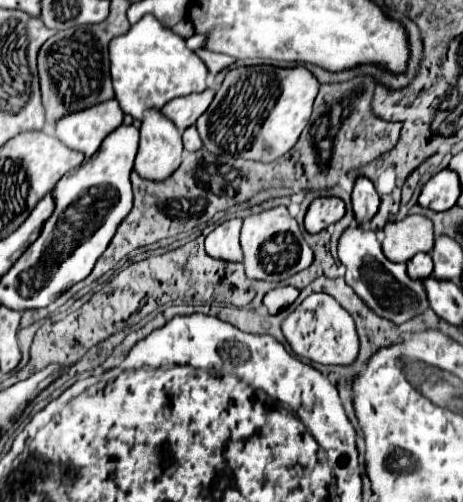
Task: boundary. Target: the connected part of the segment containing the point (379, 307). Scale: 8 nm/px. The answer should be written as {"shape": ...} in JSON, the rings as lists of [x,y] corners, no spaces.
{"shape":[[[352,224],[340,238],[338,258],[346,266],[346,284],[380,318],[386,318],[394,324],[402,324],[418,314],[424,314],[430,308],[424,282],[410,280],[406,274],[406,264],[390,262],[382,254],[380,242],[372,230],[366,230],[364,226]]]}

